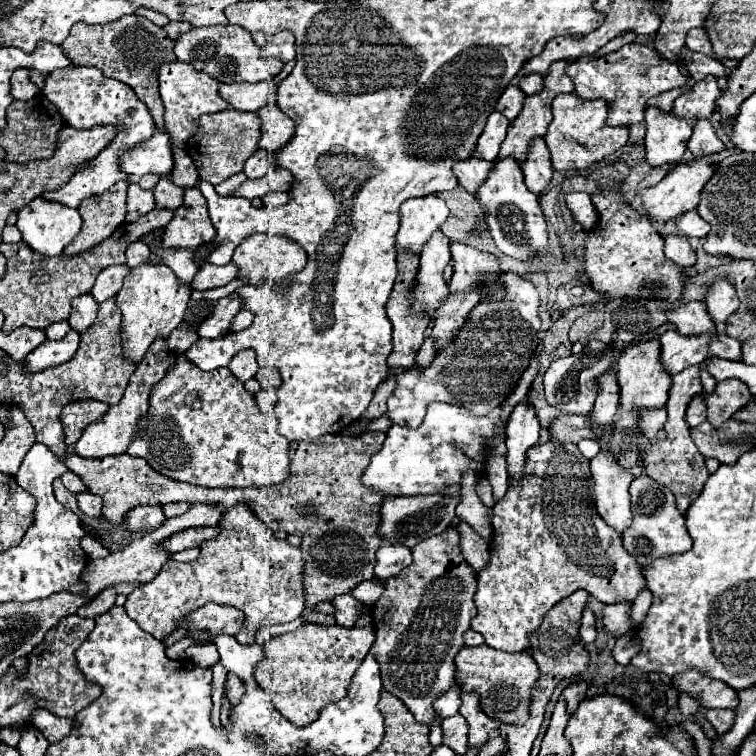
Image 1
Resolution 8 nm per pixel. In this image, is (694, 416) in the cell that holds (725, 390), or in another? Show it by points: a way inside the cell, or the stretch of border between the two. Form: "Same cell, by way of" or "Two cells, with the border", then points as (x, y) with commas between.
Two cells, with the border (703, 394), (708, 408), (707, 420)

